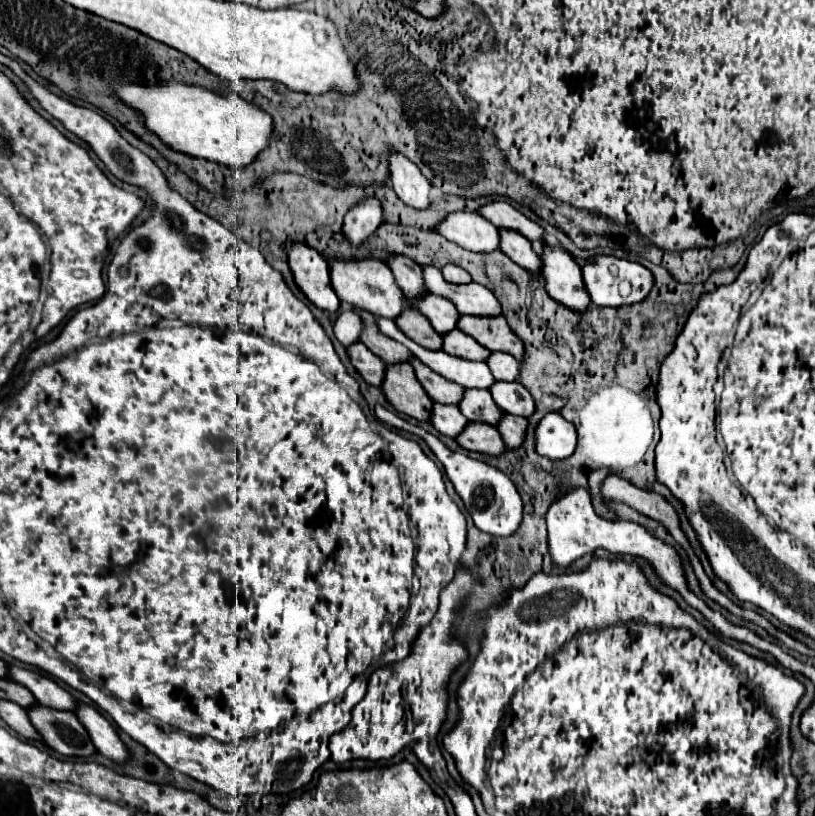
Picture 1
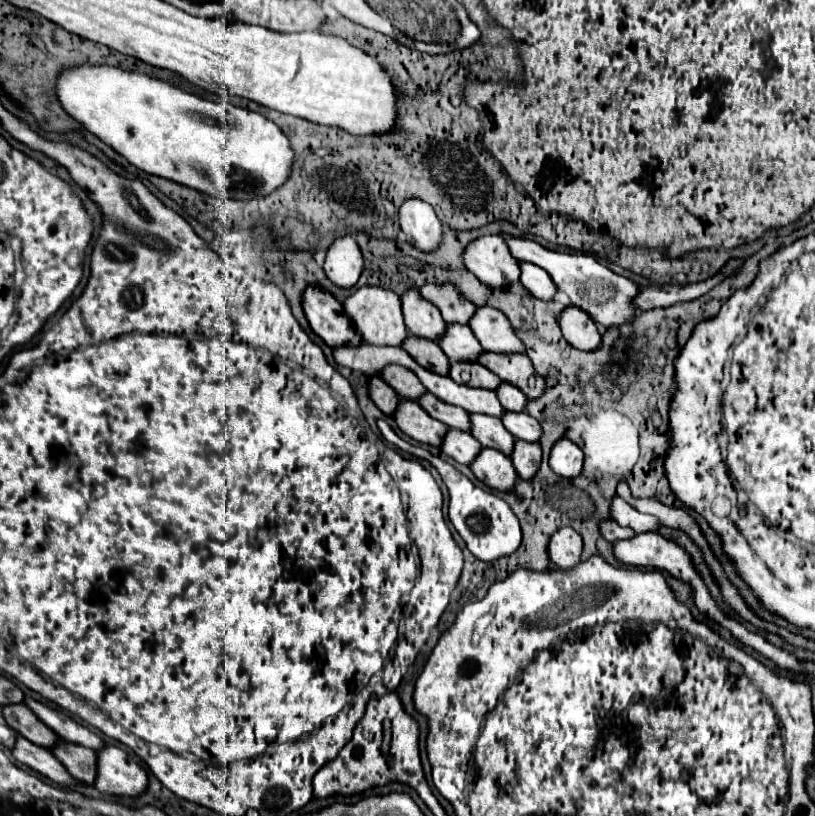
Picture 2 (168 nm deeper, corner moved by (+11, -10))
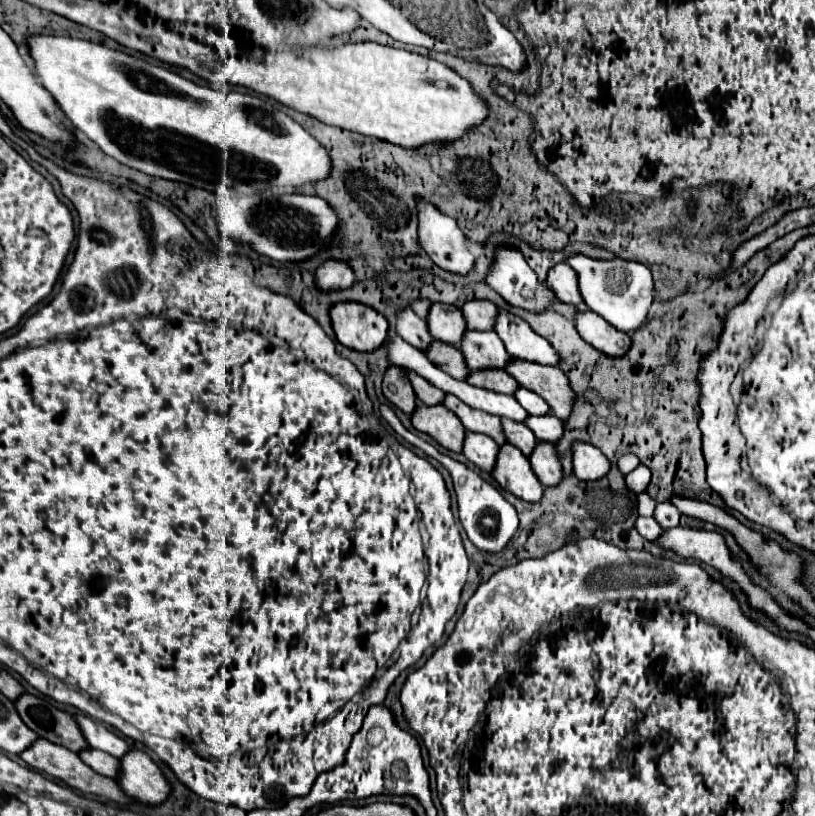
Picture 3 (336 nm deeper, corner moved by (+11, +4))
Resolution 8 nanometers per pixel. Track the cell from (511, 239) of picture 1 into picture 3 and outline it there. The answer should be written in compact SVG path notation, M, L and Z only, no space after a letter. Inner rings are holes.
M567 262L557 264L555 268L551 268L549 276L547 276L547 282L549 282L549 286L553 286L553 290L557 290L557 298L561 302L573 304L573 306L579 306L583 302L581 292L579 292L577 272Z

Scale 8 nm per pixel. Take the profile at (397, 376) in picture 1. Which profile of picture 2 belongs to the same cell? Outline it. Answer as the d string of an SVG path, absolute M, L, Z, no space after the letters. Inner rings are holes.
M399 400L397 410L393 412L393 420L409 438L429 446L439 446L447 432L447 426L443 422L431 418L413 400Z

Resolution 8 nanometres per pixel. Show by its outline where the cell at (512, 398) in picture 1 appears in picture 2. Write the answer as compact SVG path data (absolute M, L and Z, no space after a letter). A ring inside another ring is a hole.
M503 412L501 414L501 422L503 426L519 440L529 440L529 442L537 442L541 436L541 426L539 422L529 416L527 412Z

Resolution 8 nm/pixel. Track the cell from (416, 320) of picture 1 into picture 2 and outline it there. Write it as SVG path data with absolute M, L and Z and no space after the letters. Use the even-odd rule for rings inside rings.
M407 336L405 342L401 344L401 348L407 350L423 368L435 370L437 374L447 374L449 372L449 360L433 340Z

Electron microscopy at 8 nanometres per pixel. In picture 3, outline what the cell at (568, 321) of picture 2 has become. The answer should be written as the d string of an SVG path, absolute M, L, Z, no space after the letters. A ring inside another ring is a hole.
M579 312L575 318L575 328L585 342L589 342L607 356L621 358L631 348L631 336L619 332L595 312Z

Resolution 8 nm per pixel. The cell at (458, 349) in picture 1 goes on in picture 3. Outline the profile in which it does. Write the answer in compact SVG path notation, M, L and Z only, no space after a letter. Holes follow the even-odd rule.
M485 370L485 374L477 374L471 372L467 378L469 384L491 390L491 392L499 392L499 394L509 394L515 396L519 384L513 376L509 376L505 370Z

